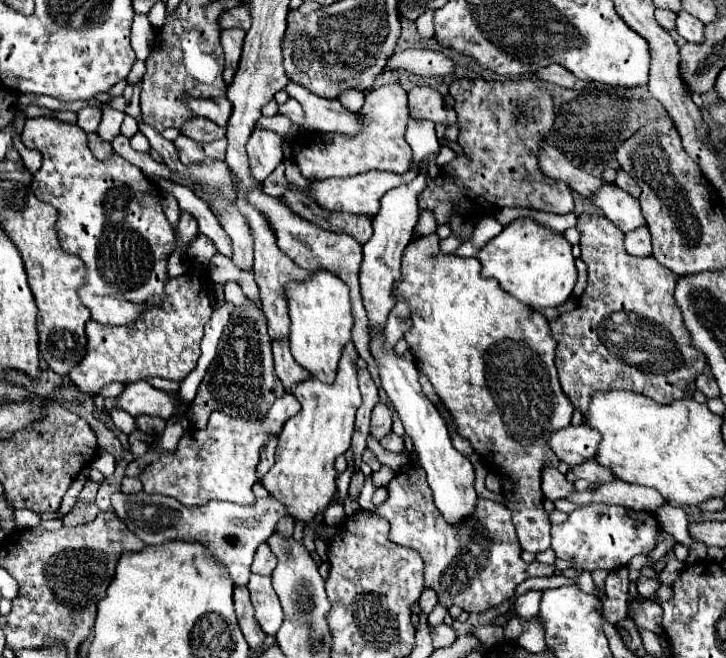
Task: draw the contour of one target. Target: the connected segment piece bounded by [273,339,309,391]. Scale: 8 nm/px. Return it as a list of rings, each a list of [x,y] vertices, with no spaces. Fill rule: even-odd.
[[[273,339],[273,357],[275,357],[275,371],[277,377],[283,381],[285,391],[291,389],[291,385],[303,381],[309,377],[309,371],[305,371],[291,355],[289,341],[287,339]]]

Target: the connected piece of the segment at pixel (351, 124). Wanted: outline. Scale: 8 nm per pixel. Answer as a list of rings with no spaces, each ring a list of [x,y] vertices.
[[[291,83],[285,89],[289,97],[297,99],[303,105],[305,111],[305,129],[309,131],[321,131],[321,133],[337,133],[345,137],[353,137],[363,127],[363,117],[359,113],[353,113],[345,109],[339,99],[323,99],[311,93],[309,89]]]

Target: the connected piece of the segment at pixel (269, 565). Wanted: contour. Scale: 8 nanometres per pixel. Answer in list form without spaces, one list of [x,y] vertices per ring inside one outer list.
[[[267,543],[259,545],[259,549],[255,553],[255,559],[253,559],[253,565],[251,565],[251,573],[255,573],[255,575],[271,575],[275,565],[277,565],[277,557],[269,549],[269,545]]]

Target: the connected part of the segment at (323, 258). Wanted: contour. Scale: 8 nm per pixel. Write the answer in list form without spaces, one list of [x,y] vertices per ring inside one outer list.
[[[253,191],[253,195],[249,195],[249,201],[267,217],[269,225],[273,227],[273,231],[275,231],[275,235],[277,235],[277,245],[279,245],[279,249],[285,251],[299,267],[303,267],[303,269],[307,269],[307,271],[313,271],[313,269],[327,269],[327,271],[335,273],[341,281],[345,281],[345,283],[349,285],[349,289],[351,289],[351,311],[354,321],[352,328],[353,343],[359,353],[359,357],[365,359],[367,362],[367,370],[371,373],[372,379],[379,389],[380,402],[385,403],[385,405],[393,411],[392,431],[402,437],[405,434],[405,429],[399,419],[397,411],[395,411],[393,404],[381,387],[376,361],[369,349],[370,337],[367,328],[368,318],[363,305],[363,299],[361,299],[361,289],[359,289],[359,267],[361,267],[361,259],[363,259],[361,245],[359,245],[351,235],[345,235],[345,233],[331,233],[331,231],[325,231],[323,227],[317,227],[315,223],[309,223],[309,221],[303,219],[303,217],[297,217],[279,197],[269,197],[269,195],[261,193],[261,191]]]

